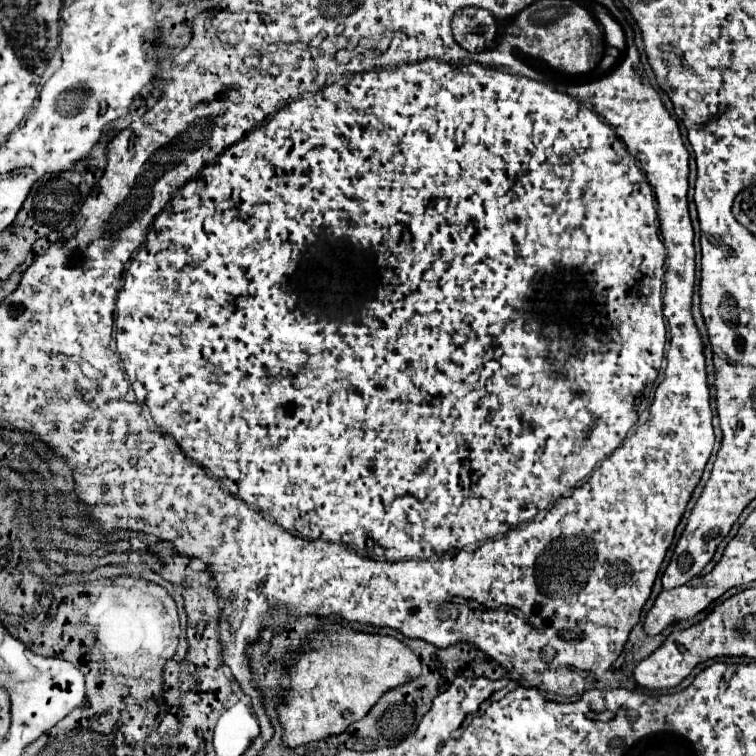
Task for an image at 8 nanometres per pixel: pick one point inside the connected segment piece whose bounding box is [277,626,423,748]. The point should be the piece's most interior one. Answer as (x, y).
(337, 684)

